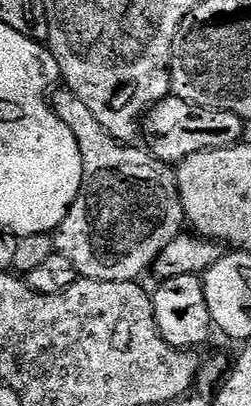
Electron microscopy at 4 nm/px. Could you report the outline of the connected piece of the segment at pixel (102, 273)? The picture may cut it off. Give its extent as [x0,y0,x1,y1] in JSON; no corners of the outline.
[50,89,186,282]

